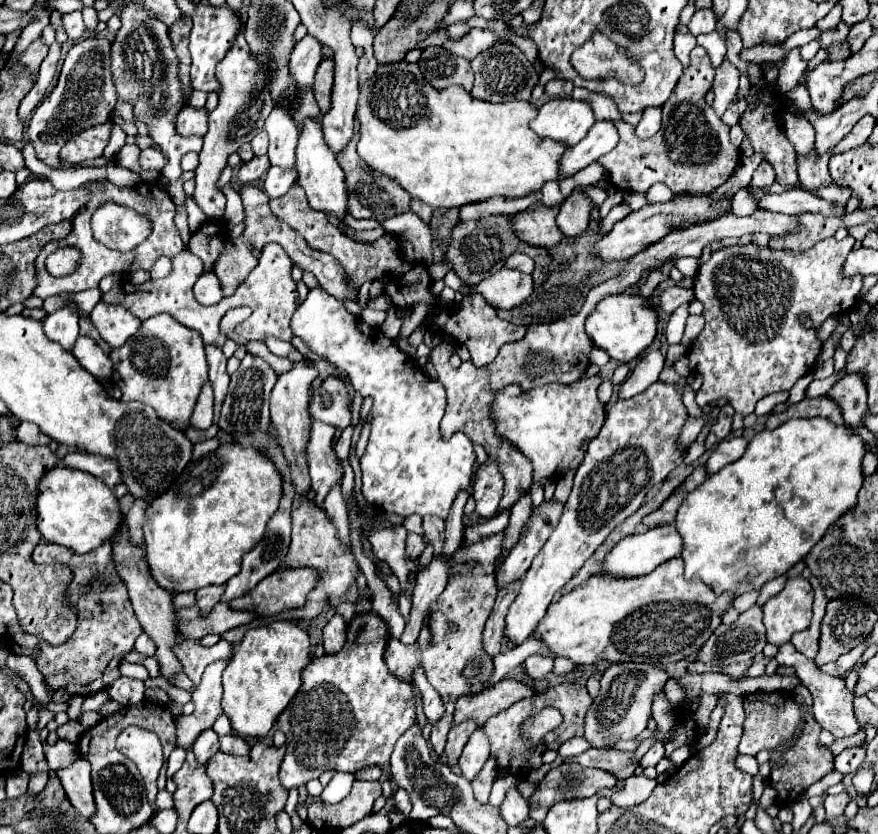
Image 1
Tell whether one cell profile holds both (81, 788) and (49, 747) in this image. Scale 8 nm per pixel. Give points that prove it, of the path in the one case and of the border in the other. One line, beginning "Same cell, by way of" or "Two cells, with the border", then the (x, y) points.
Two cells, with the border (55, 771), (71, 766), (81, 756)

